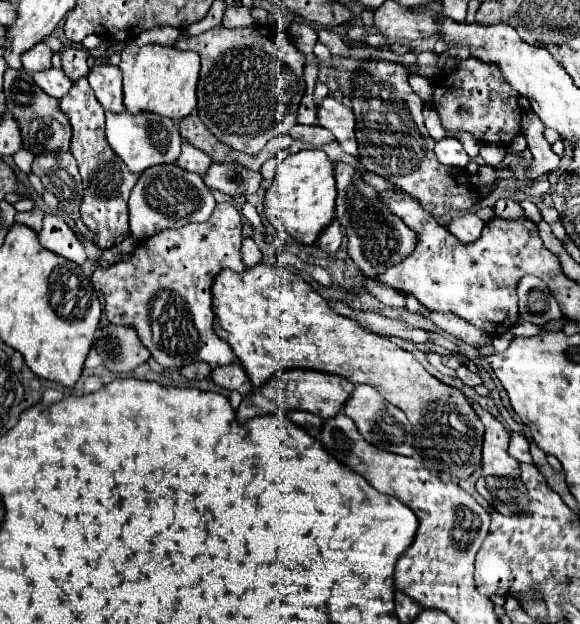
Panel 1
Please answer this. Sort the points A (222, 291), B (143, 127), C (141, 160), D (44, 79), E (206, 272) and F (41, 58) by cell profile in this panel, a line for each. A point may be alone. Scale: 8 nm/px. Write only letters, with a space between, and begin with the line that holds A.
A
B C
D
E
F

